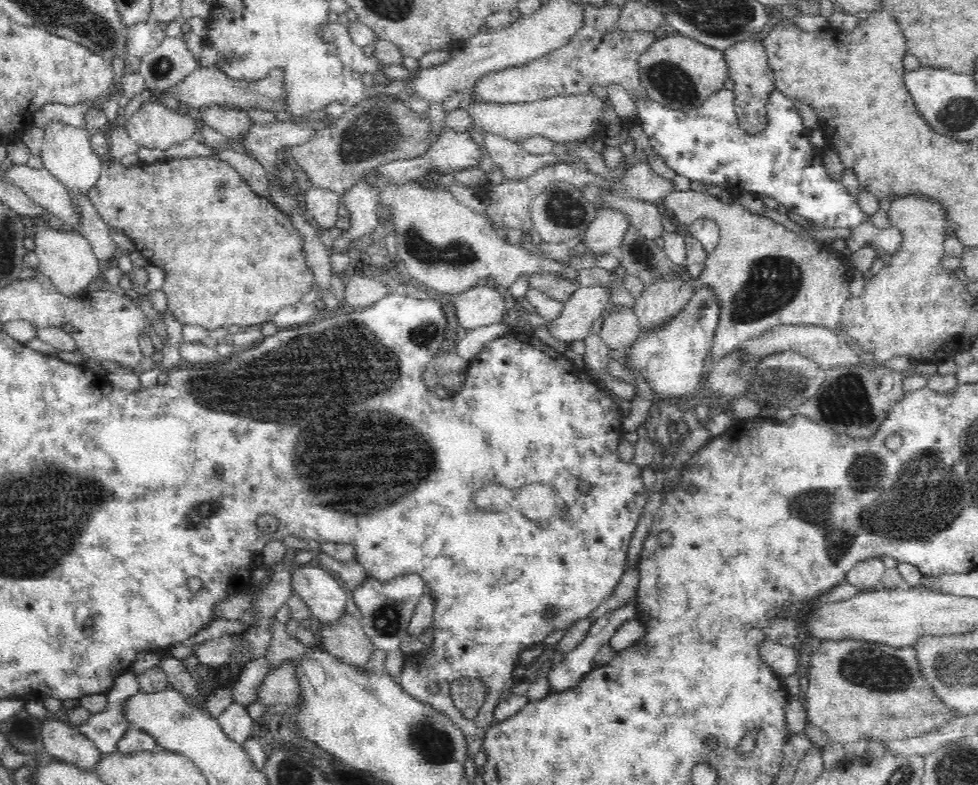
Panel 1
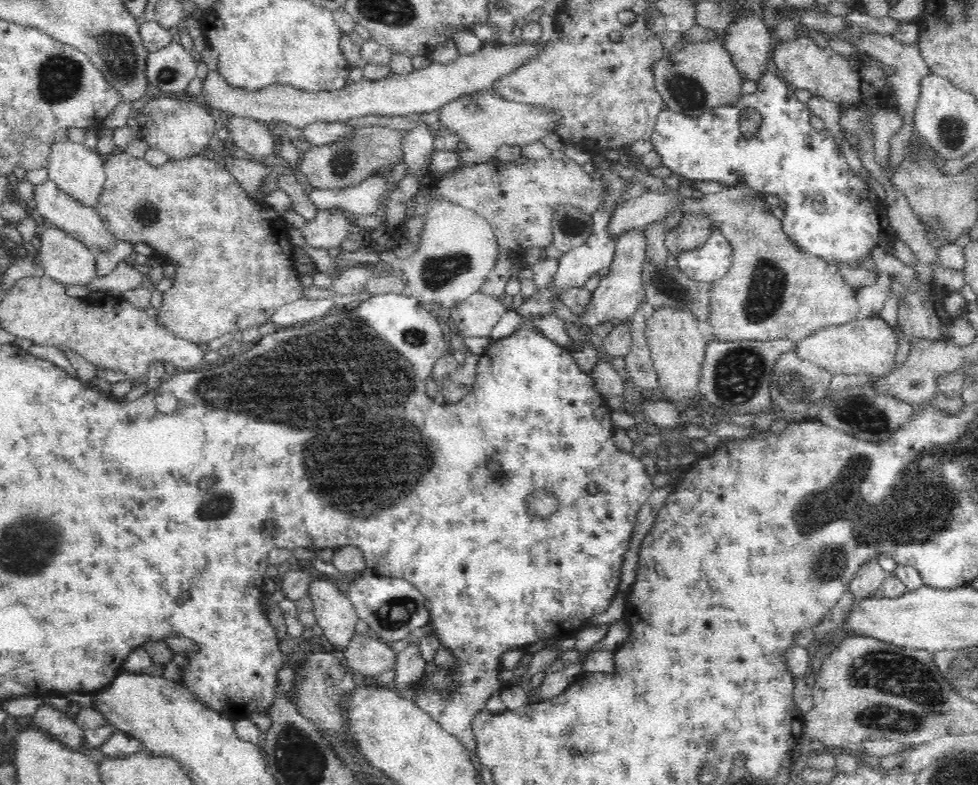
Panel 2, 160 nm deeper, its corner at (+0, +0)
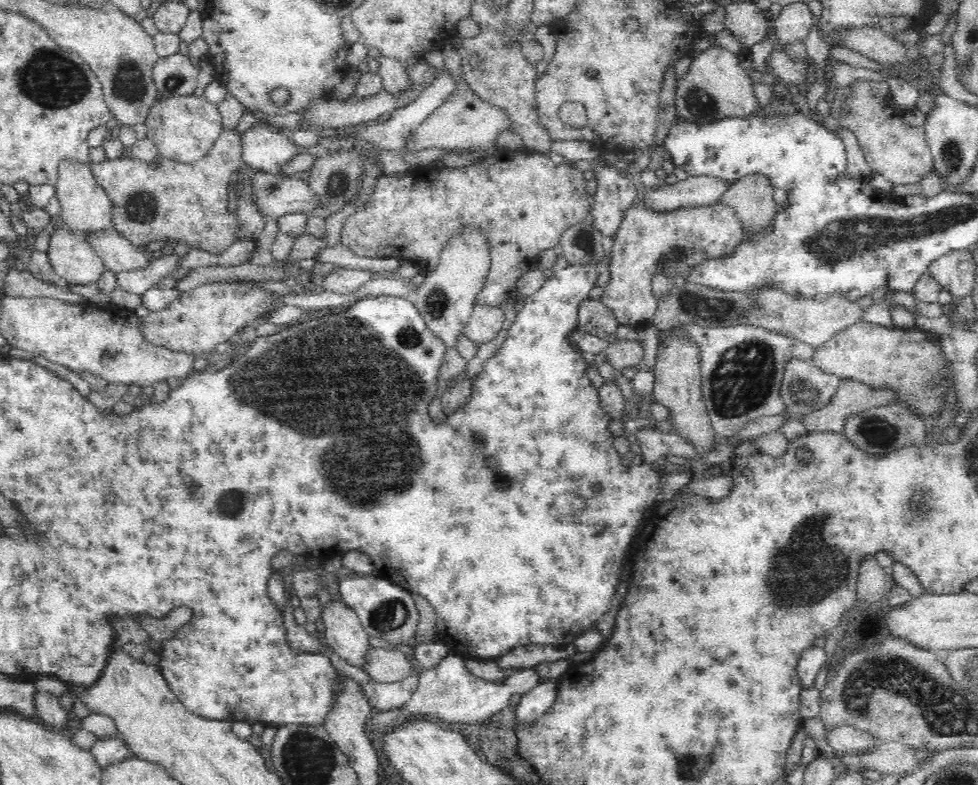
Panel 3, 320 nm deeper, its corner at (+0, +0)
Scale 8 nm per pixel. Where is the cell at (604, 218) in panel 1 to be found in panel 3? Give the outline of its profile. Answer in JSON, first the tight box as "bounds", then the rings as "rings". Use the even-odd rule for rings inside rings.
{"bounds":[645,176,732,210],"rings":[[[692,176],[673,185],[662,184],[645,196],[645,204],[654,210],[711,205],[721,202],[732,182],[717,176]]]}

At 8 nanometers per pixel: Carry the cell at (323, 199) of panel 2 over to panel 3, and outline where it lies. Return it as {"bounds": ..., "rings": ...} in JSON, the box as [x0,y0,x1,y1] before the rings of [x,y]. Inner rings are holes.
{"bounds":[248,171,318,221],"rings":[[[255,171],[248,180],[250,202],[266,221],[268,218],[275,221],[285,214],[309,212],[318,206],[318,199],[304,178]]]}

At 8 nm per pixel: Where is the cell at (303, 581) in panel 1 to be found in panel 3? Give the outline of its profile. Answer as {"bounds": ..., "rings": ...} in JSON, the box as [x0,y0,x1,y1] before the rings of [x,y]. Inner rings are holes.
{"bounds":[319,601,372,670],"rings":[[[332,601],[323,608],[319,623],[321,624],[321,630],[324,632],[324,638],[326,638],[328,646],[352,666],[358,666],[365,670],[367,654],[372,646],[370,645],[370,641],[368,641],[370,637],[361,626],[356,611],[344,603]]]}

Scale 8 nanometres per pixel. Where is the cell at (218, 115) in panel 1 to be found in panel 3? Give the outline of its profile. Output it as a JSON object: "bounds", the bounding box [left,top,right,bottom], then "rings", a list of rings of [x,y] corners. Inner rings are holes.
{"bounds":[242,125,300,175],"rings":[[[272,125],[248,129],[242,135],[243,162],[254,170],[275,175],[290,166],[300,154],[291,131],[284,133]]]}

